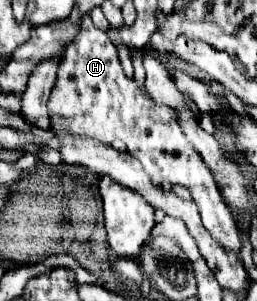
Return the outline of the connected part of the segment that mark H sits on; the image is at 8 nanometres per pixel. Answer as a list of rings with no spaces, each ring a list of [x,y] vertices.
[[[89,16],[83,18],[81,32],[69,44],[67,56],[59,66],[57,84],[51,94],[51,122],[55,134],[77,134],[81,138],[89,136],[107,144],[123,140],[127,144],[127,152],[143,164],[153,182],[185,186],[199,206],[203,226],[209,234],[227,250],[239,254],[241,232],[237,230],[235,218],[215,186],[211,170],[183,136],[173,110],[157,106],[151,98],[143,96],[133,80],[125,78],[115,46],[103,30],[93,26]]]

